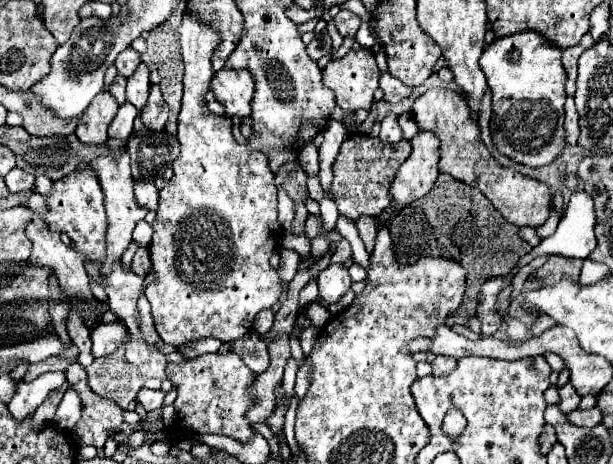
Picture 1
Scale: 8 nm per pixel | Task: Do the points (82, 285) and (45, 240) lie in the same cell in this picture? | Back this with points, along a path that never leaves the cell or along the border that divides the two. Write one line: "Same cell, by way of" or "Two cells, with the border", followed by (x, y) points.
Same cell, by way of (67, 271)

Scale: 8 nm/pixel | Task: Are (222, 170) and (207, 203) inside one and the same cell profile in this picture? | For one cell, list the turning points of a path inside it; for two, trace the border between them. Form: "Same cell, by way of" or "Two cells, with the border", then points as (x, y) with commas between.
Same cell, by way of (214, 183)

